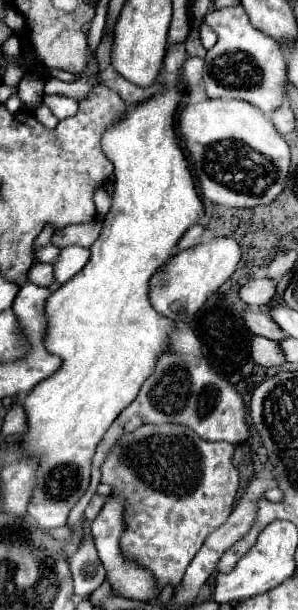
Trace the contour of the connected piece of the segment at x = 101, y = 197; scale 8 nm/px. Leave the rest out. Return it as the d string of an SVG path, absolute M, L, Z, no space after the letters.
M101 186L95 190L95 206L96 213L100 217L105 217L111 208L111 200L109 200L106 190L103 190Z

